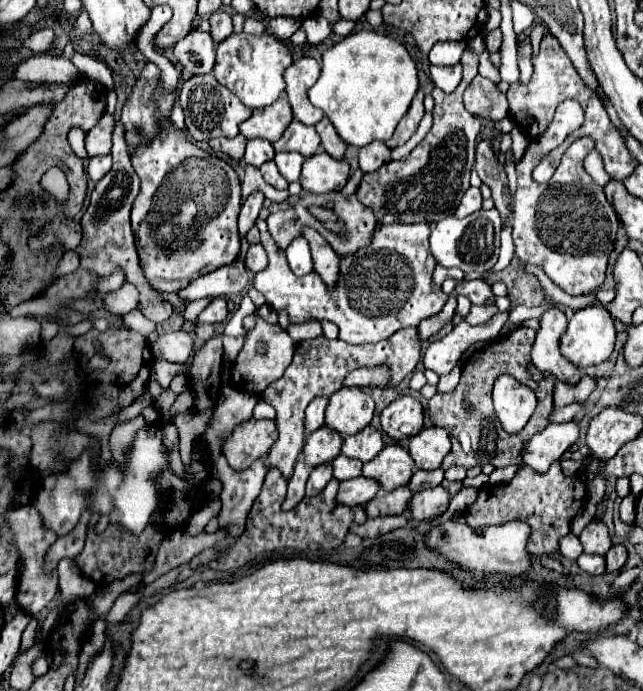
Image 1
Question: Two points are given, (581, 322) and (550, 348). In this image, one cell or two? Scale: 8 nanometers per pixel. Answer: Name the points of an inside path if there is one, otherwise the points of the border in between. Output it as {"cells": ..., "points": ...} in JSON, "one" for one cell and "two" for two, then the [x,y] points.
{"cells":"two","points":[[567,321],[565,334],[561,335],[560,350],[570,362],[573,362],[573,365],[583,369]]}

